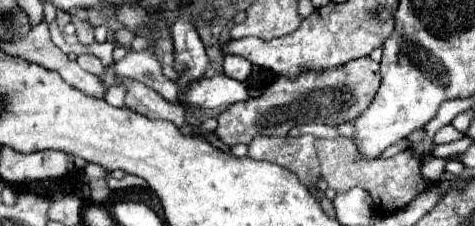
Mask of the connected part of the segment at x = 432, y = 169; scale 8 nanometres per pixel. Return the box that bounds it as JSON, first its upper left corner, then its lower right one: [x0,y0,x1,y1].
[422,157,446,181]

